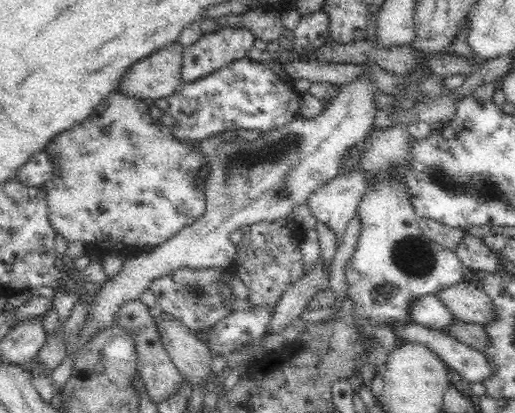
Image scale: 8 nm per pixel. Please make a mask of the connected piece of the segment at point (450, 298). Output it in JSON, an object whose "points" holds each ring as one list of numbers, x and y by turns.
{"points":[[462,281,448,288,438,289,435,295,458,321,481,326,492,320,494,305,474,282]]}

